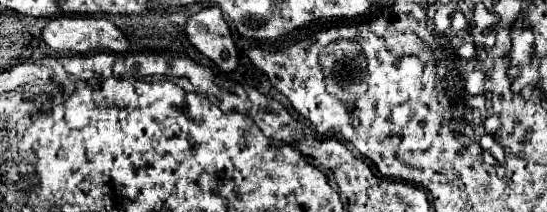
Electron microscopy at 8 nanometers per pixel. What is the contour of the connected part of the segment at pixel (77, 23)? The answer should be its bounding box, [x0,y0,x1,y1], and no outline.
[43,17,127,53]

